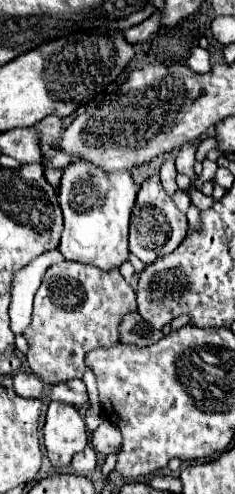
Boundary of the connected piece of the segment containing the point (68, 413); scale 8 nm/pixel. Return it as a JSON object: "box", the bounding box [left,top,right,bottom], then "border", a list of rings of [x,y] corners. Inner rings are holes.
{"box":[44,401,88,467],"border":[[[52,401],[46,411],[44,423],[44,445],[54,467],[70,463],[72,455],[88,445],[86,423],[76,407]]]}

